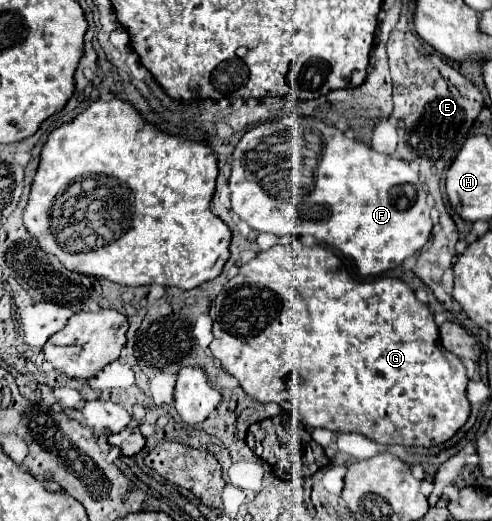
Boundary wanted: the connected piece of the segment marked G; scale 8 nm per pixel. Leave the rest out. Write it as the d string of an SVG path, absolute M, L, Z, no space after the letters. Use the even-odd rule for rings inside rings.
M295 240L293 244L277 244L265 252L259 252L251 262L243 264L239 268L239 274L235 278L231 278L227 282L227 286L219 292L219 296L213 300L211 304L211 318L213 318L213 342L209 346L211 354L221 362L221 368L225 372L229 372L231 376L235 376L241 384L241 388L251 394L253 398L257 398L259 402L277 402L285 412L289 412L291 416L298 416L302 424L309 428L327 428L331 432L359 432L379 444L405 444L405 446L435 446L435 444L443 444L447 442L469 418L469 400L467 400L467 370L461 362L461 358L457 358L455 354L447 352L445 348L441 348L439 344L439 328L433 320L431 310L427 308L427 304L419 302L413 294L413 290L399 278L387 278L387 276L379 276L379 278L371 278L371 280L359 280L349 276L345 270L329 270L329 250L323 246L305 246L299 240ZM287 372L297 372L297 374L307 374L307 372L315 372L315 396L313 396L313 404L311 404L311 384L307 384L307 380L289 380ZM287 390L289 394L301 396L301 400L291 400L287 398Z

